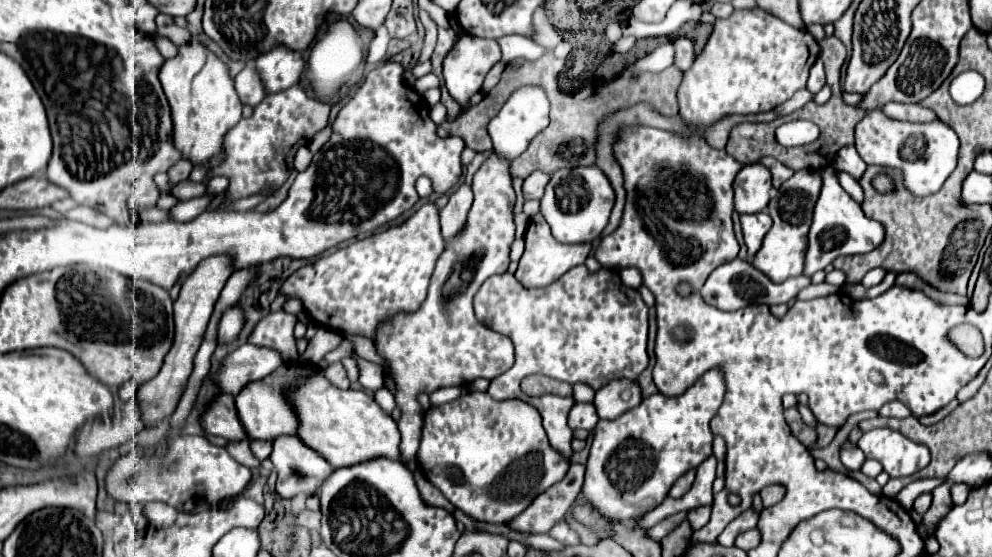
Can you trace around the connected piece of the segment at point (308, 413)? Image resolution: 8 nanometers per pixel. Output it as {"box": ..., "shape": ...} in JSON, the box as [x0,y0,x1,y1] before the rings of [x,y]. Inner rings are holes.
{"box":[286,372,400,468],"shape":[[[314,372],[286,390],[288,402],[296,408],[300,420],[298,438],[314,448],[332,468],[344,468],[366,462],[376,456],[386,456],[400,462],[400,432],[396,420],[388,416],[374,400],[372,394],[362,390],[340,390],[328,384],[328,380]]]}

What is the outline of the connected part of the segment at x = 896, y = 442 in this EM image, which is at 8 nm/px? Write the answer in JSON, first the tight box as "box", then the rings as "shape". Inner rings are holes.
{"box":[858,428,930,478],"shape":[[[892,428],[864,432],[858,446],[866,458],[878,460],[892,478],[910,476],[930,462],[930,450],[924,444],[916,444]]]}

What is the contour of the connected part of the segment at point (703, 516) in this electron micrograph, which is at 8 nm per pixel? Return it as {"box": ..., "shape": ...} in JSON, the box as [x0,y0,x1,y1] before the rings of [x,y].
{"box":[688,506,710,530],"shape":[[[706,506],[696,508],[696,510],[690,510],[690,514],[688,514],[690,528],[692,530],[698,530],[698,528],[706,526],[708,524],[708,518],[710,518],[710,508],[706,508]]]}

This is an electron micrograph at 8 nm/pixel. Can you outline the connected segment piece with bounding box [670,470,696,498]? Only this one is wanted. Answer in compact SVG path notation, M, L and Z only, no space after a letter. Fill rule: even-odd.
M696 470L686 472L684 476L680 476L680 478L674 482L674 488L670 490L670 496L672 496L672 498L682 498L682 496L690 490L690 486L692 486L692 482L694 482L694 476L696 476Z

